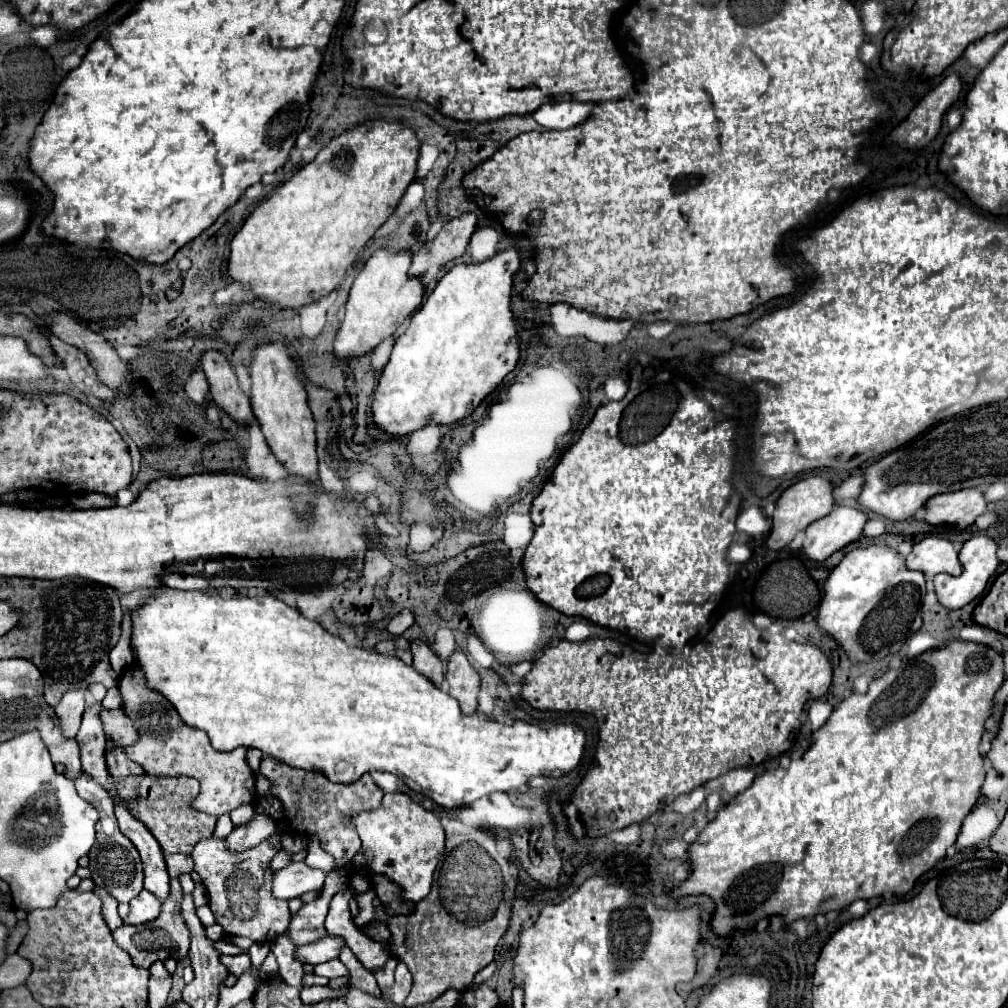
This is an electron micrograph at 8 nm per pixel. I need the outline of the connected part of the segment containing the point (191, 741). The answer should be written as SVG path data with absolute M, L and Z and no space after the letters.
M134 665L126 675L122 675L118 689L122 693L122 711L128 713L128 717L136 723L136 729L140 731L138 743L126 747L126 755L134 763L140 763L146 773L170 777L188 775L198 779L200 795L196 797L194 807L214 817L256 799L256 777L246 761L248 747L236 747L228 753L216 751L210 745L206 731L186 725L176 713L174 705L162 693L146 685L146 677L140 665Z

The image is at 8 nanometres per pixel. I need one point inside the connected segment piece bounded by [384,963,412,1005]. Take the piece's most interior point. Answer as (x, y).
(403, 979)

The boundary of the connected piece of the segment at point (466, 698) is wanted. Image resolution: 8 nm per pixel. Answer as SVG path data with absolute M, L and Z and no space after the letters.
M460 647L448 659L448 671L446 671L446 683L444 685L450 691L450 695L458 699L460 709L464 709L464 713L476 711L480 677L476 673L476 669L468 663L466 653Z

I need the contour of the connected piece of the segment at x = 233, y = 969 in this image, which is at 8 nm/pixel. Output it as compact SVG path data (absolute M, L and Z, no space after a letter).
M248 953L234 955L234 957L222 955L222 963L228 967L230 973L234 973L234 975L242 975L242 973L250 967L250 955L248 955Z

